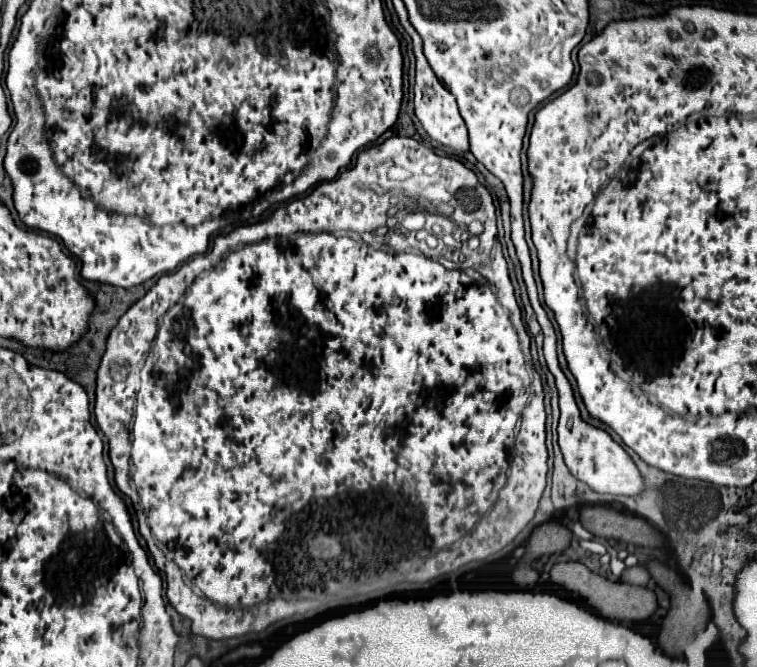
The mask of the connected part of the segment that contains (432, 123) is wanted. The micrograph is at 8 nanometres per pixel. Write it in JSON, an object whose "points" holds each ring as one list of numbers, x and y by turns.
{"points":[[407,25,405,31,411,35,413,39,413,51,415,51,415,57,417,57,417,77,415,77,415,115,417,119,421,121,425,133,439,141,441,145,447,145,447,147,453,147,457,151,467,151,469,149,469,139,467,139,467,127,465,127,465,121,461,119,459,115,459,109,457,109,457,103,455,103,455,97,443,87,443,83,435,77,433,69,429,67,425,55,423,55,423,41,419,37,419,33,413,29,413,25]]}

